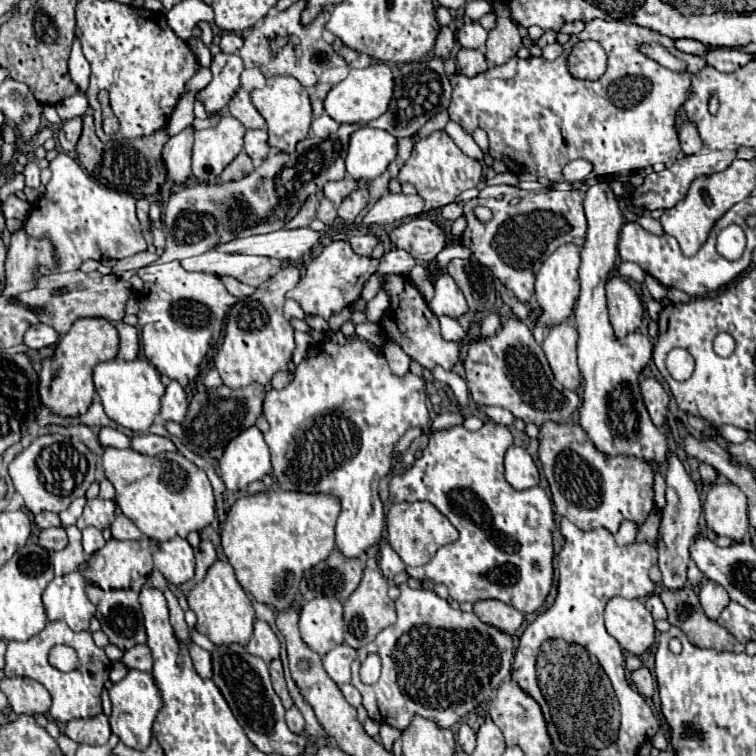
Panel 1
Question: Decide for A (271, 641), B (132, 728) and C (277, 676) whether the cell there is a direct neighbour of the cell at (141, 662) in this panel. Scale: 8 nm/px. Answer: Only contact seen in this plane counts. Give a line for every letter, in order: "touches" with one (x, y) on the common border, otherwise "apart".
A: apart
B: touches (140, 670)
C: apart

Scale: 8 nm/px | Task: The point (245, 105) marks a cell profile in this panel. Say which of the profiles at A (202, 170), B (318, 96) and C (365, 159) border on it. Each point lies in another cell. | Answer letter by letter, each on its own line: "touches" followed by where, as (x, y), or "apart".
A: touches (236, 119)
B: apart
C: apart

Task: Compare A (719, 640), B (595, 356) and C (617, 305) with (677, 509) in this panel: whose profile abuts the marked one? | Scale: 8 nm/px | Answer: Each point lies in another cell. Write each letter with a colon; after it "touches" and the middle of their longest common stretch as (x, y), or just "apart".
A: touches (675, 589)
B: touches (667, 456)
C: apart

